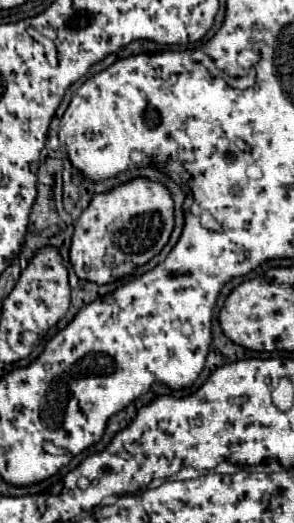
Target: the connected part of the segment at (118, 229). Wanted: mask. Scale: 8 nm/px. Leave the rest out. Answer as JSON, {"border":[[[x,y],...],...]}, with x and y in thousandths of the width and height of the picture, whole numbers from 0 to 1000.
{"border":[[[452,340],[371,367],[323,371],[296,402],[269,413],[241,457],[241,505],[269,532],[364,543],[381,535],[384,509],[412,497],[459,497],[486,509],[534,489],[568,467],[595,432],[595,394],[575,359],[507,340]]]}

